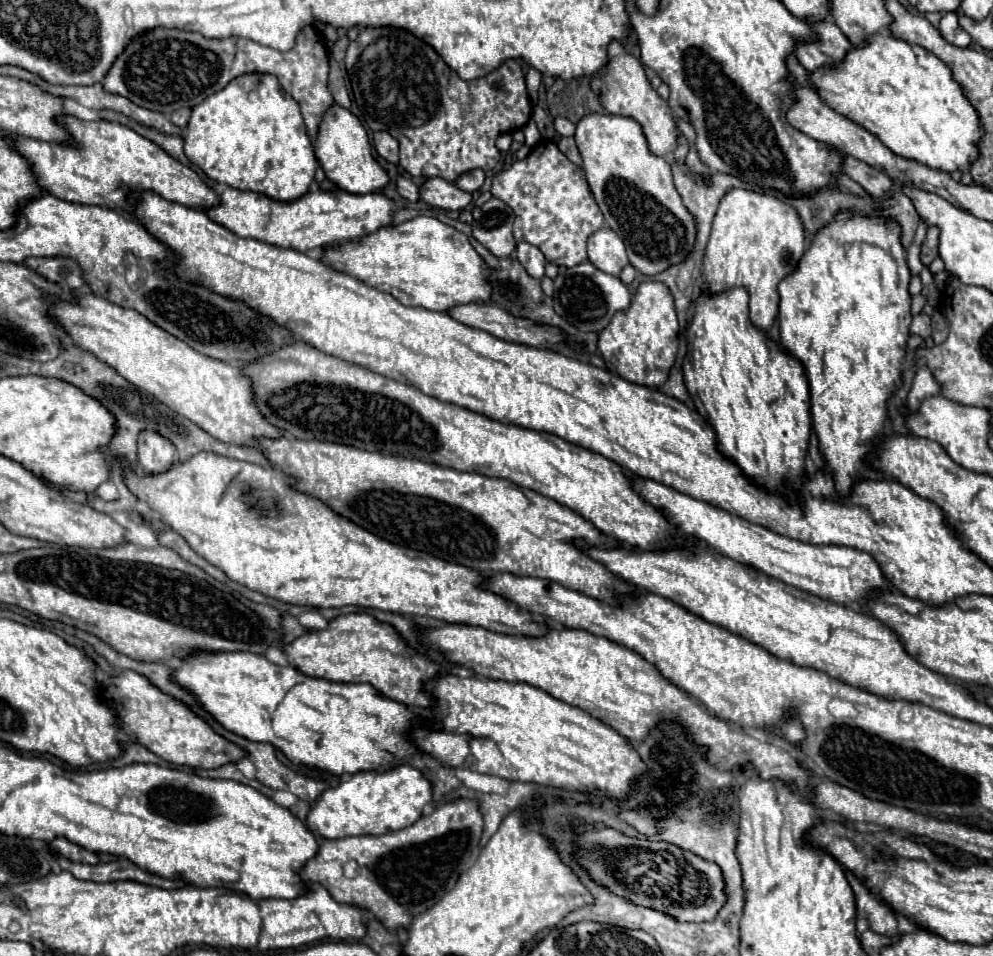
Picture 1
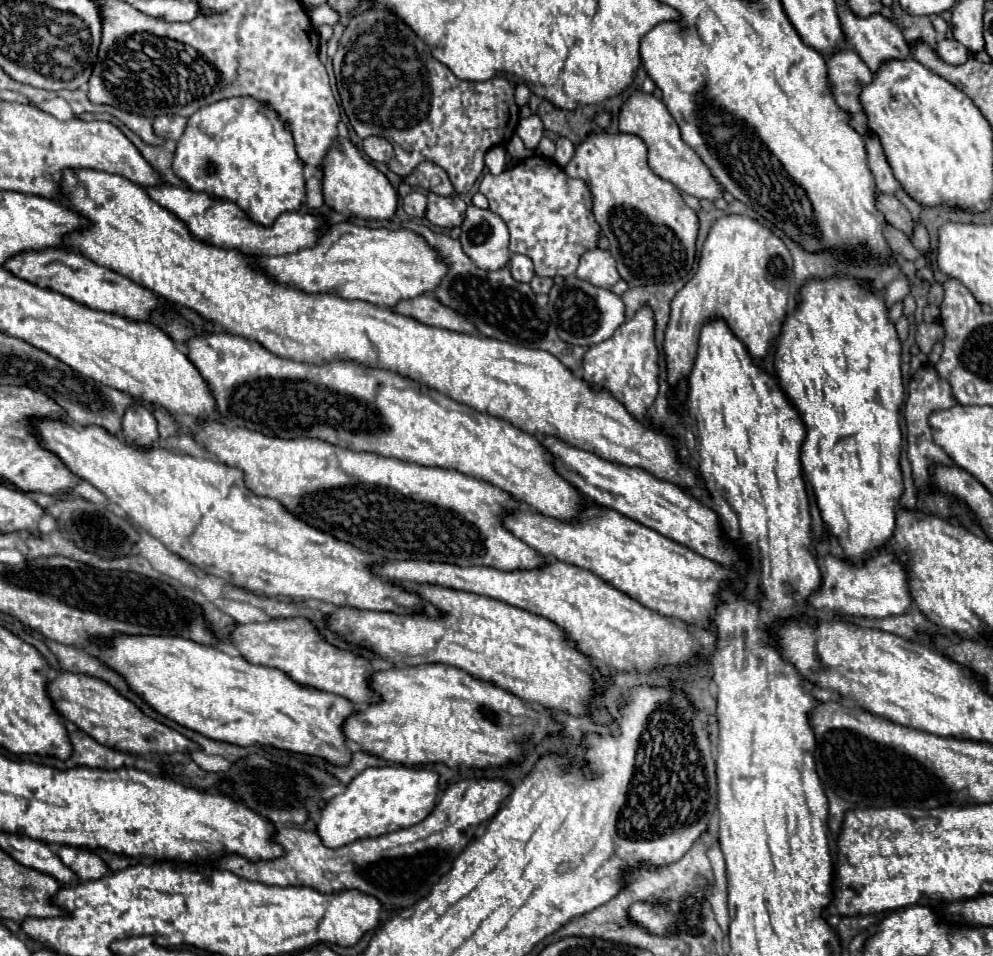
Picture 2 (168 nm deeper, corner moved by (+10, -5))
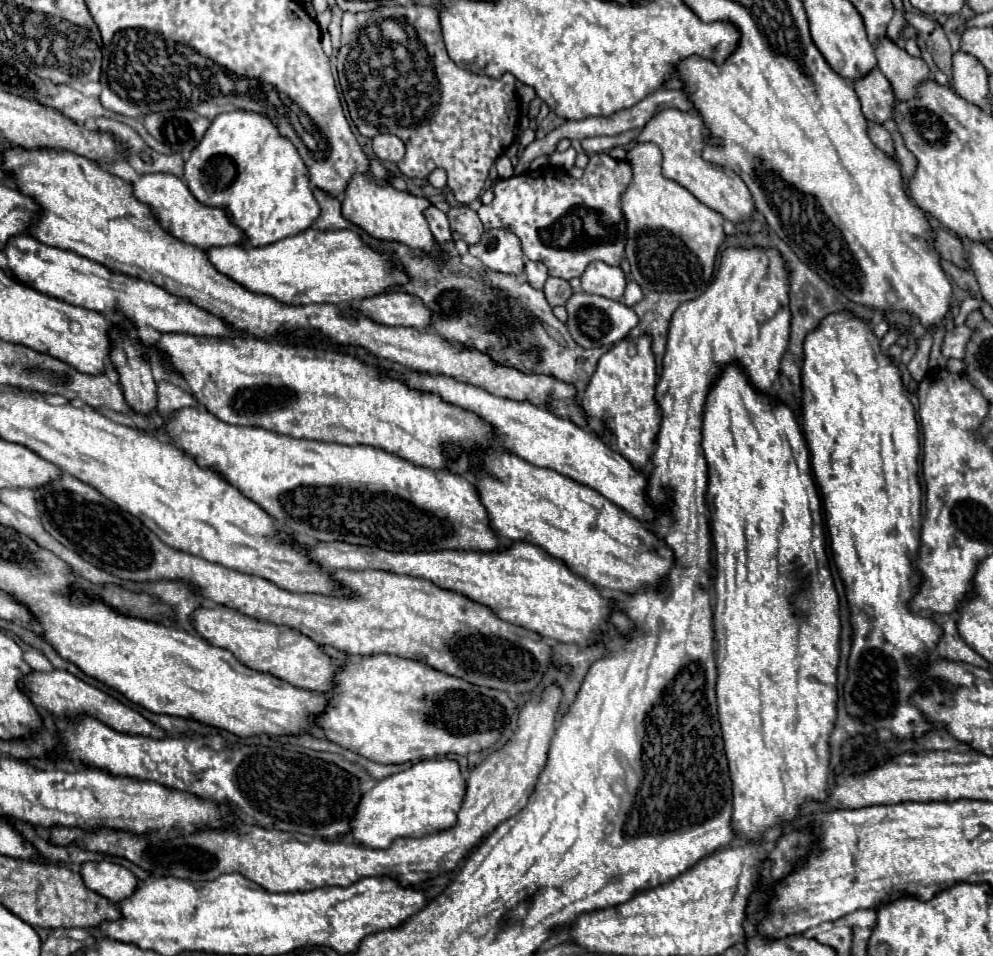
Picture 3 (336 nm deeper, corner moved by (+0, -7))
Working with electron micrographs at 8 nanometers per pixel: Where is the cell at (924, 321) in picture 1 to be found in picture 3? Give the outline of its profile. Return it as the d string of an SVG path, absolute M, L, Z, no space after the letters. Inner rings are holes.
M956 326L952 332L944 334L942 342L942 354L944 358L964 358L964 346L970 338L970 328L968 326Z

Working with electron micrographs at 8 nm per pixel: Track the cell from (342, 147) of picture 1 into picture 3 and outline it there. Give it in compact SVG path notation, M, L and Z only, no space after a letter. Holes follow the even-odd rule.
M366 172L366 174L354 174L350 178L346 192L342 196L342 216L378 240L396 240L406 246L422 248L426 252L438 254L440 248L434 244L432 232L422 214L422 210L428 204L430 202L426 198L418 198L408 192L400 192L390 182L378 180L376 176Z

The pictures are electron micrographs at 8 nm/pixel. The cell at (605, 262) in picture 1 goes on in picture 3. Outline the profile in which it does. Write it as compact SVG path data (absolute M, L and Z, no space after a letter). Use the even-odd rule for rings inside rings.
M590 262L586 272L582 274L584 292L606 296L612 300L620 300L626 288L626 274L620 266L610 266L606 262Z

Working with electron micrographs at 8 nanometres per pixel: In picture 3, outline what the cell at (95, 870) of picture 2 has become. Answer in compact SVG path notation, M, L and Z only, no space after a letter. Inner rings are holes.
M84 862L80 864L80 874L86 886L110 902L120 902L130 896L138 884L134 874L114 862Z

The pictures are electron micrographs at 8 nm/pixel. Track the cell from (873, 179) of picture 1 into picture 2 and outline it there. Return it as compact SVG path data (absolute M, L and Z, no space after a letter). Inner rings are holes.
M882 192L876 194L876 202L878 202L878 210L886 216L888 224L892 224L896 230L904 232L908 238L912 238L916 222L912 220L908 208L894 196L884 196Z

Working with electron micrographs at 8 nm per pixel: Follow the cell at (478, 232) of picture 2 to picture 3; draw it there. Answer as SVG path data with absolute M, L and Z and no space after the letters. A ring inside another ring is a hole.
M508 228L484 230L480 242L470 246L468 252L476 256L486 268L496 272L520 274L524 268L520 238Z

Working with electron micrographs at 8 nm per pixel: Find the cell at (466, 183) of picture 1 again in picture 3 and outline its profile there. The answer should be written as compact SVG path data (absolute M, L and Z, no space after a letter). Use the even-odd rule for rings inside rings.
M442 168L432 170L430 176L428 176L428 182L430 182L434 188L446 188L446 180L448 180L448 176L446 176L446 172L444 172Z

